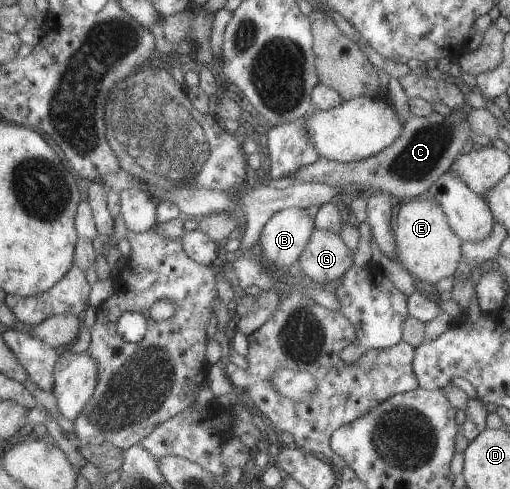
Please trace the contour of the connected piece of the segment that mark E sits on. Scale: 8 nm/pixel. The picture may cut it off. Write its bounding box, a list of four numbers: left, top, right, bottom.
[392,197,461,285]

